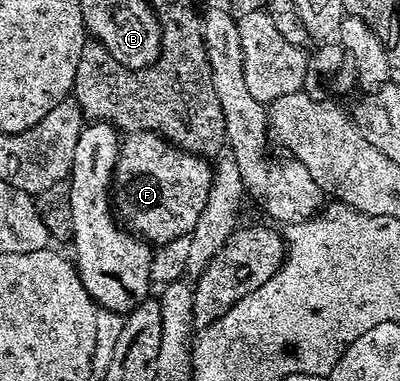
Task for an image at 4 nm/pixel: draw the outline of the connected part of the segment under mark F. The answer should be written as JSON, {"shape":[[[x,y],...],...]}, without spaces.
{"shape":[[[130,132],[123,139],[114,173],[114,211],[123,227],[144,237],[153,246],[191,236],[194,226],[198,226],[202,218],[202,212],[206,210],[206,200],[210,198],[213,165],[205,157],[176,148],[153,132]]]}

